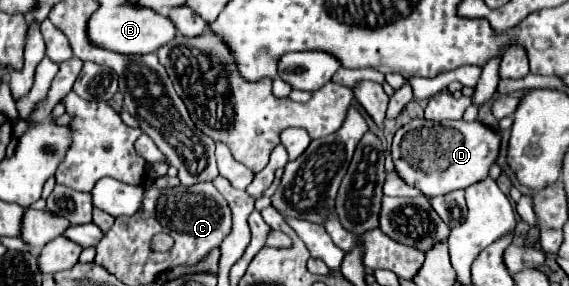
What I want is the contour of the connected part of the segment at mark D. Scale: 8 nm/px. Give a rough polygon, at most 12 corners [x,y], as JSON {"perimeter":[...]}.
{"perimeter":[[480,120],[404,124],[400,178],[440,196],[488,178],[502,136]]}

